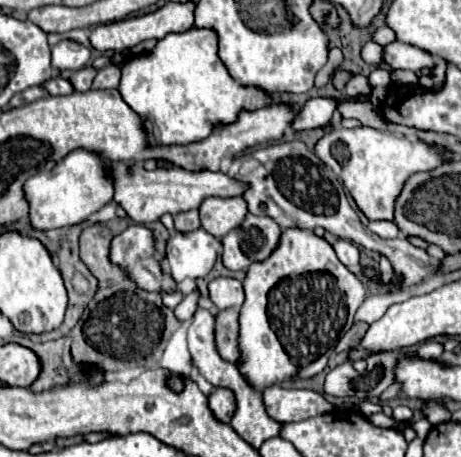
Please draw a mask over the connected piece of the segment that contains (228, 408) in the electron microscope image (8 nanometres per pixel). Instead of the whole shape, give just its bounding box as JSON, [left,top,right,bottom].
[209,389,235,423]

